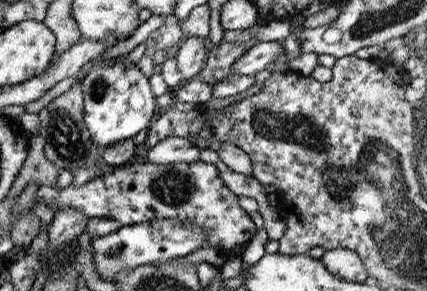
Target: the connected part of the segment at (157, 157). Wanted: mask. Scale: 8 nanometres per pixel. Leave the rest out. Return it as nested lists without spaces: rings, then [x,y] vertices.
[[[186,135],[182,137],[172,136],[155,142],[154,146],[147,150],[146,160],[154,164],[172,164],[173,162],[198,161],[198,150]]]

